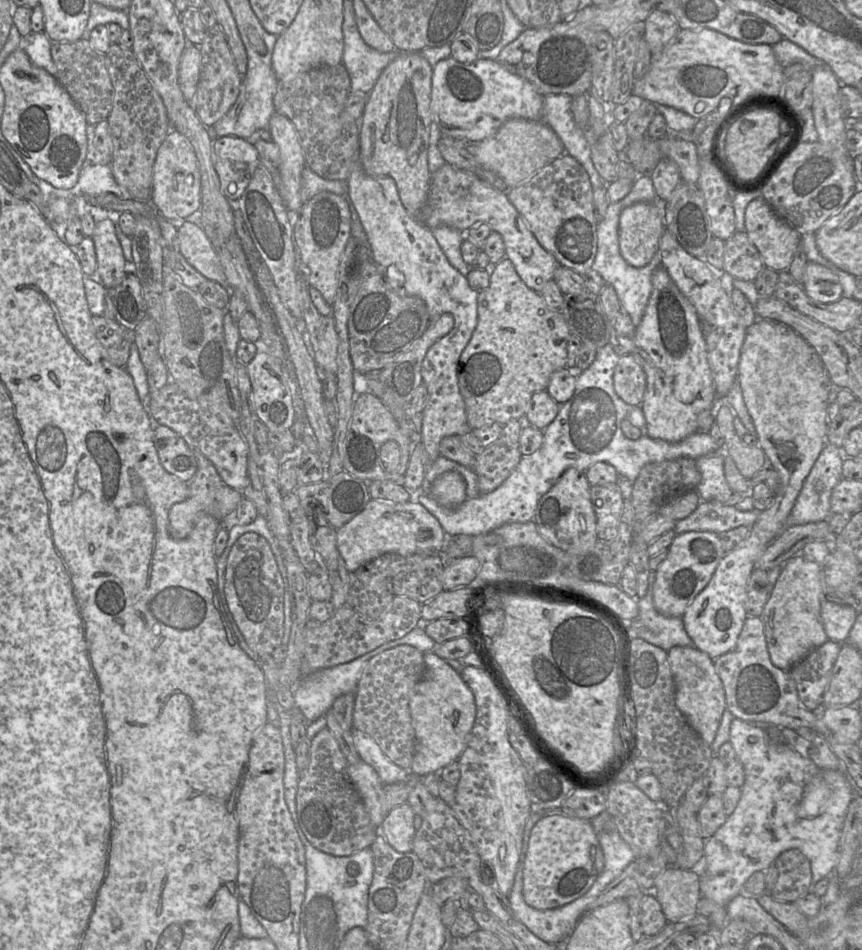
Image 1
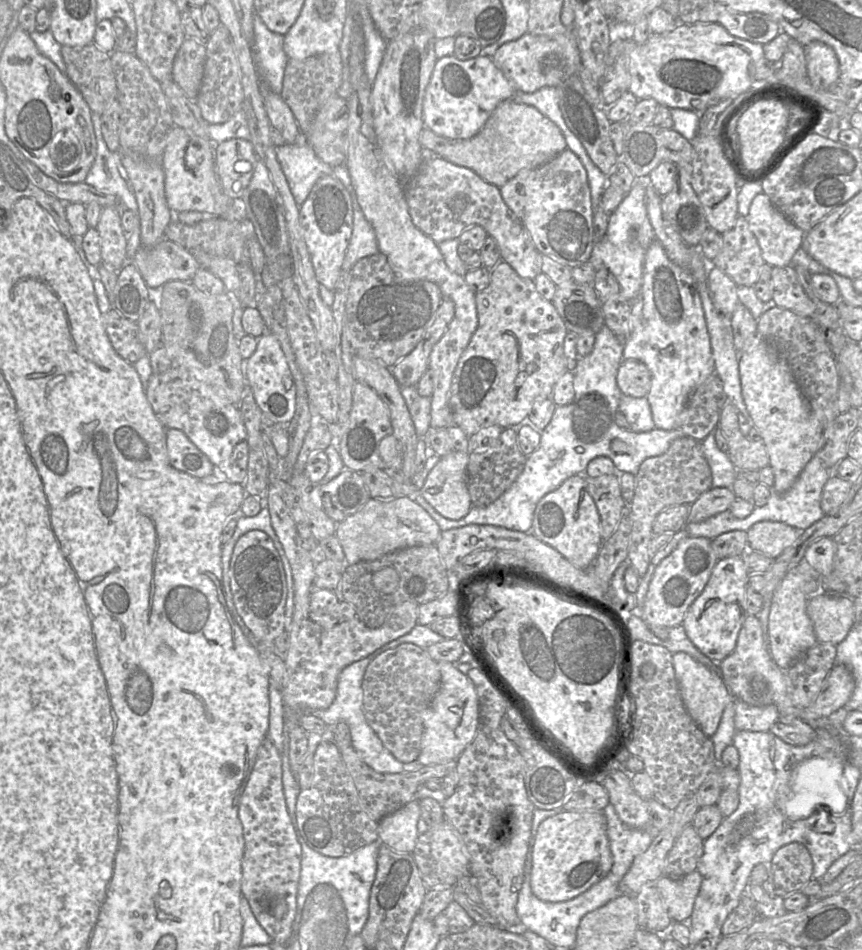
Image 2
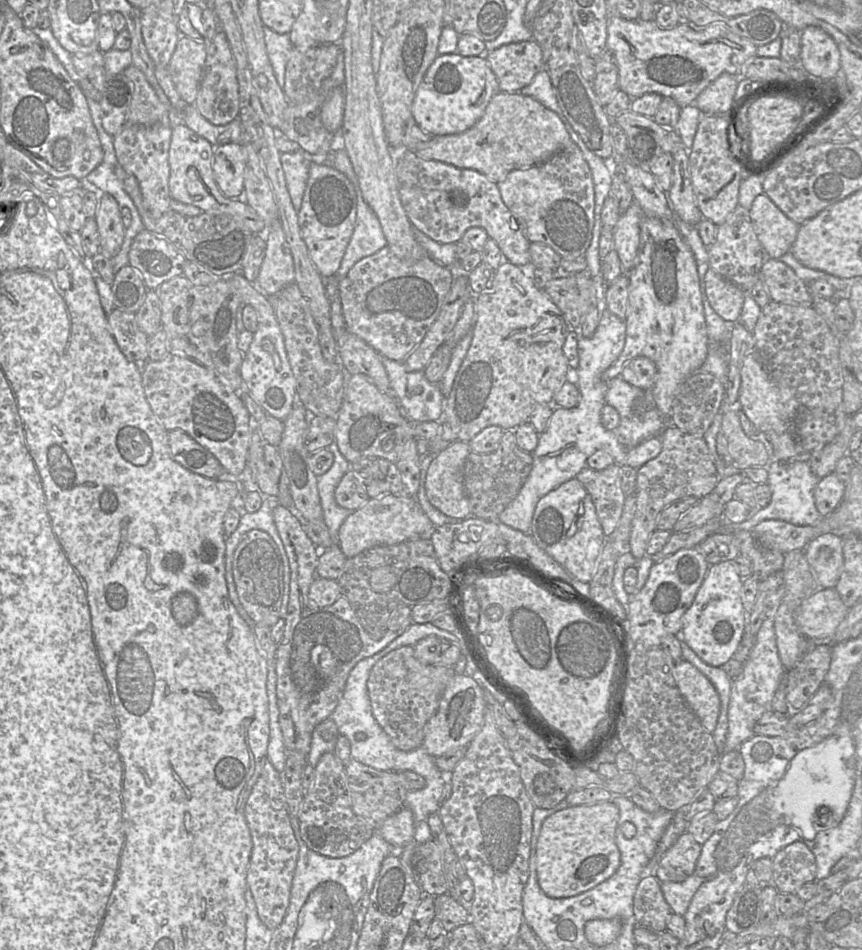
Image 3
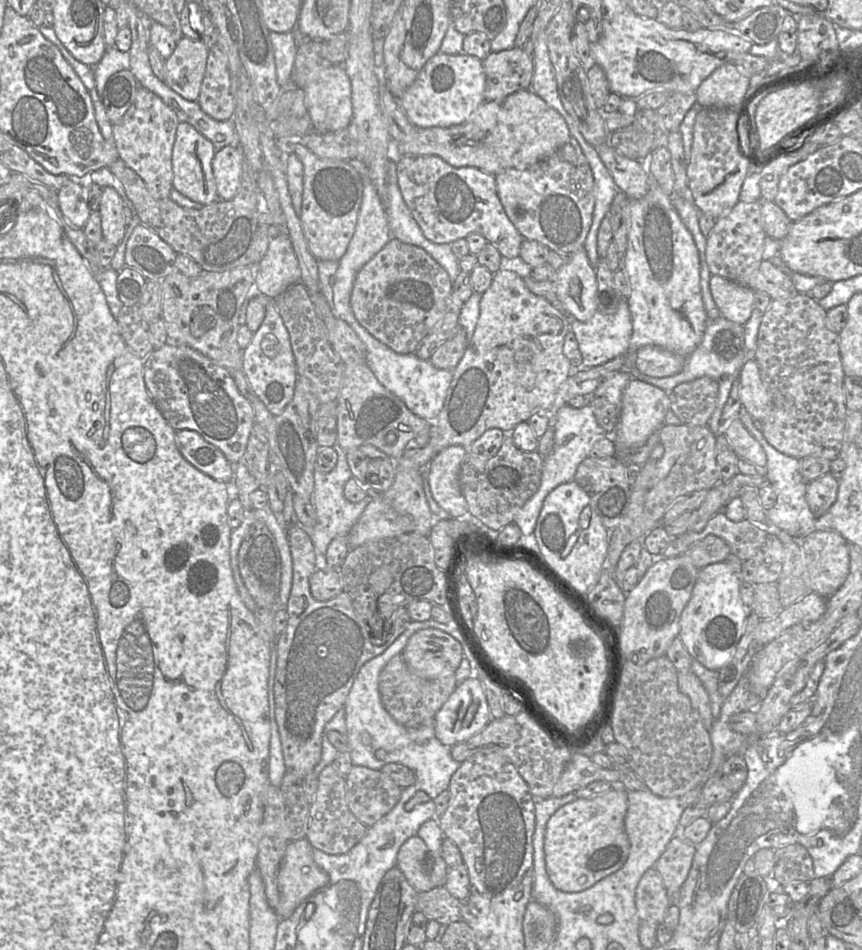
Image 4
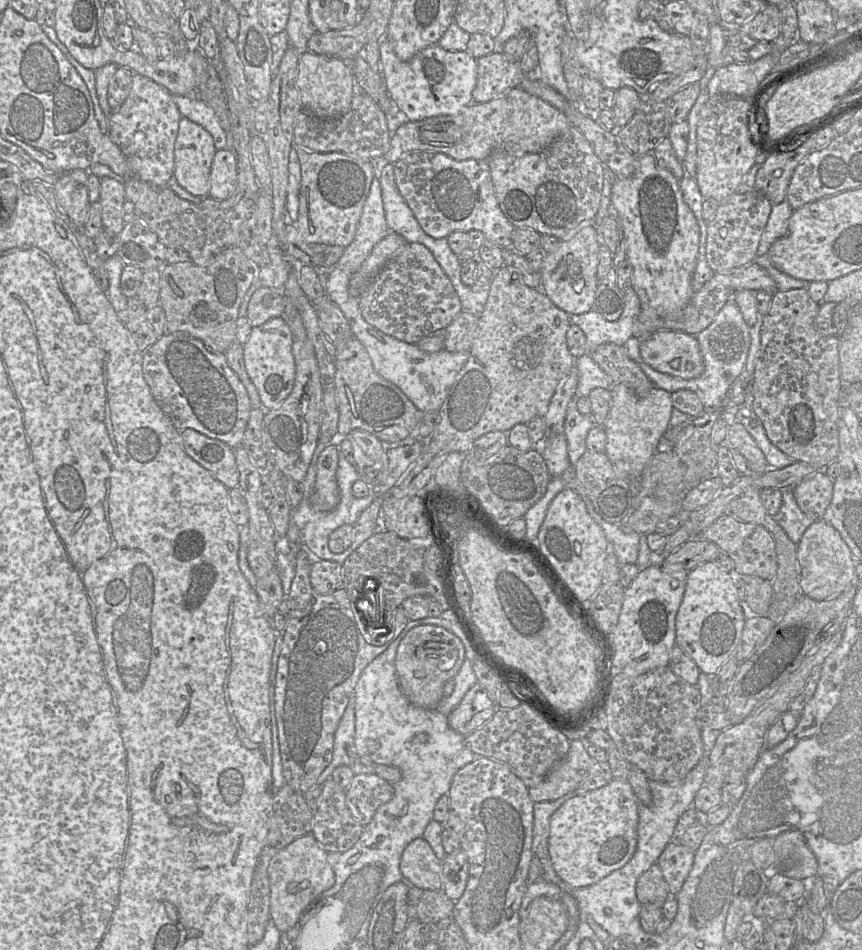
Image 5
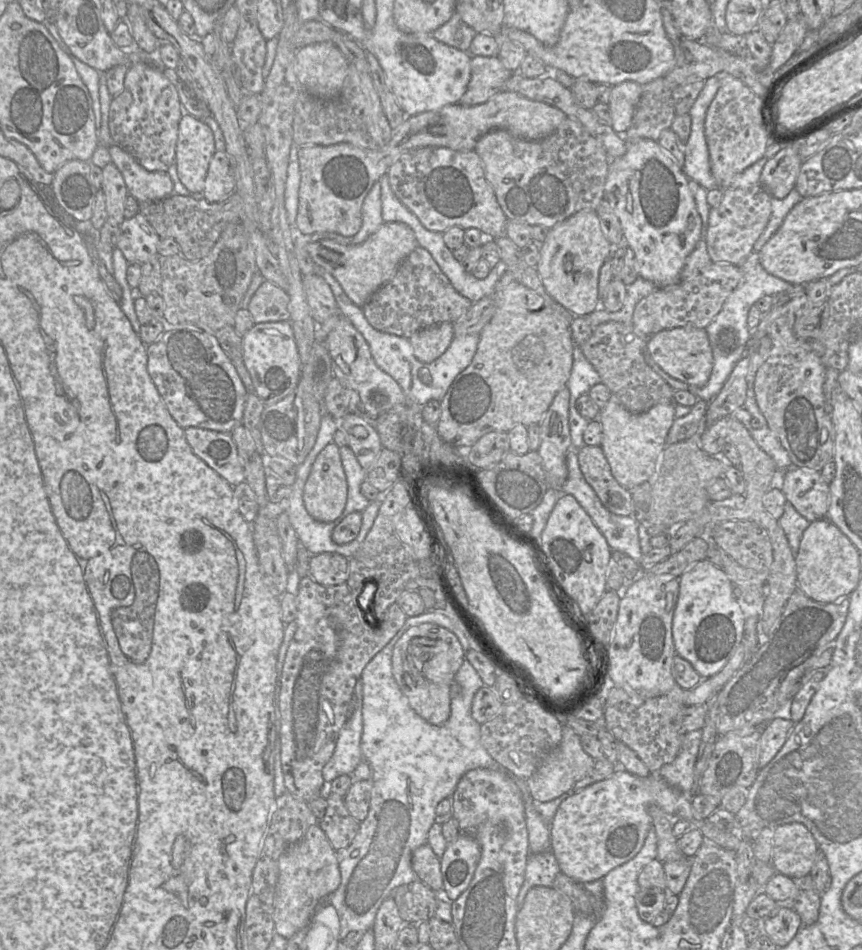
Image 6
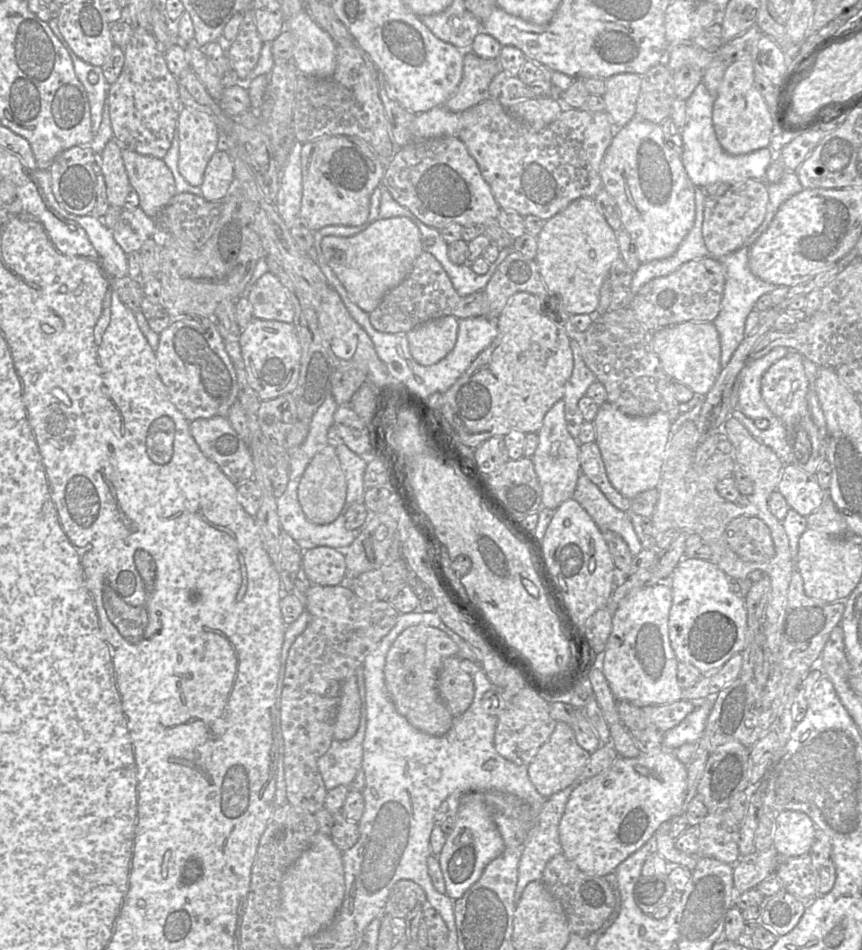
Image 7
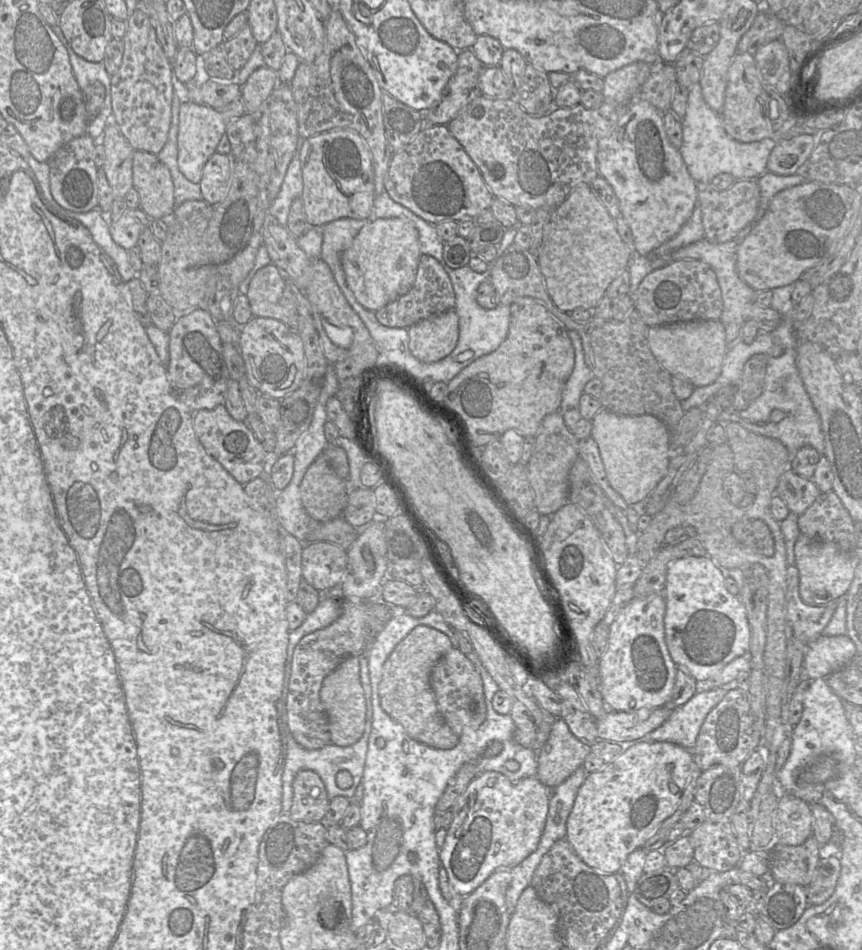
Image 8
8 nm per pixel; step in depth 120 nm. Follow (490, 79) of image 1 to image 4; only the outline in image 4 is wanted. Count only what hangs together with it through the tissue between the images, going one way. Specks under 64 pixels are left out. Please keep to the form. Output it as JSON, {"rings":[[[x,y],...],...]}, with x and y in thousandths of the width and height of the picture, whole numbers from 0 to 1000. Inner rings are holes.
{"rings":[[[508,54],[462,106],[483,135],[523,134],[539,128],[563,106],[563,89],[559,63],[539,56],[521,58]]]}

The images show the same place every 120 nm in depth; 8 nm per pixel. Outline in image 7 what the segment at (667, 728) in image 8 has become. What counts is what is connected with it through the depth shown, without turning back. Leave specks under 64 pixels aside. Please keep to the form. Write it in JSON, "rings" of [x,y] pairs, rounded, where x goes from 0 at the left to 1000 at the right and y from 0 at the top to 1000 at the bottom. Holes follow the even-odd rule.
{"rings":[[[824,731],[802,738],[806,745],[788,762],[770,771],[768,782],[771,788],[783,788],[795,782],[809,782],[817,773],[831,732]]]}

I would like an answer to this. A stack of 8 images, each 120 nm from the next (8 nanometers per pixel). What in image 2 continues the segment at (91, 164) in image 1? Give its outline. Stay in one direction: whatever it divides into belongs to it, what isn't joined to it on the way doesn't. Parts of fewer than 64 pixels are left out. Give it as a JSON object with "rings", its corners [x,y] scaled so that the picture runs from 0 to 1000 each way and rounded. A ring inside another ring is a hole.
{"rings":[[[106,118],[113,157],[110,168],[97,193],[119,202],[133,204],[138,211],[138,218],[160,223],[159,212],[143,180],[140,161],[125,157],[117,139],[116,123],[117,120]]]}

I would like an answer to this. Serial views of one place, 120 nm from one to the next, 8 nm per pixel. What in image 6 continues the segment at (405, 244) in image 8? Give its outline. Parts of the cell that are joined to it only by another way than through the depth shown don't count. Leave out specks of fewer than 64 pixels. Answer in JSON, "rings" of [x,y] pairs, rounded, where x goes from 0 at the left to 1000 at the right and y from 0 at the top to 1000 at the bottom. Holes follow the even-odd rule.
{"rings":[[[450,234],[415,258],[396,258],[374,252],[356,256],[355,262],[364,277],[385,288],[406,316],[421,324],[434,307],[456,293],[465,277],[484,259],[481,246],[473,237]]]}

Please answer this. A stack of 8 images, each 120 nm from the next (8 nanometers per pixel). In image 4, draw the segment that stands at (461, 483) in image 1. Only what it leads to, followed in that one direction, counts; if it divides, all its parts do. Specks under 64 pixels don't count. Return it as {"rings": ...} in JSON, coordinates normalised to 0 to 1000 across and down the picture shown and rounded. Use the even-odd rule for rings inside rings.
{"rings":[[[526,468],[508,476],[497,489],[497,508],[503,526],[523,544],[543,543],[534,514],[534,492],[543,473]]]}

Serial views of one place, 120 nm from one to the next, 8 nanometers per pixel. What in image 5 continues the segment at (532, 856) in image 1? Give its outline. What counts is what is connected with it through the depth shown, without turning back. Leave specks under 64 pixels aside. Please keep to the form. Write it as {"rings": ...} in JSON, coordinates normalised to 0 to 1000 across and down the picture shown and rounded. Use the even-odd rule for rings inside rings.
{"rings":[[[710,820],[704,826],[669,837],[654,844],[639,859],[636,898],[640,913],[660,935],[687,932],[723,913],[734,901],[739,891],[741,843],[727,821]]]}

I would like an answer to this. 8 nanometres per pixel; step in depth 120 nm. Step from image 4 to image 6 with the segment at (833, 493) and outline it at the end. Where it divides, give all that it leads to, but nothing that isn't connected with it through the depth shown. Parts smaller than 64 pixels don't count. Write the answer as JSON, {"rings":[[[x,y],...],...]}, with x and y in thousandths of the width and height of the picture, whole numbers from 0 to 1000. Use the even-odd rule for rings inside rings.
{"rings":[[[918,492],[910,495],[907,517],[923,538],[939,549],[958,545],[963,513],[951,496]]]}

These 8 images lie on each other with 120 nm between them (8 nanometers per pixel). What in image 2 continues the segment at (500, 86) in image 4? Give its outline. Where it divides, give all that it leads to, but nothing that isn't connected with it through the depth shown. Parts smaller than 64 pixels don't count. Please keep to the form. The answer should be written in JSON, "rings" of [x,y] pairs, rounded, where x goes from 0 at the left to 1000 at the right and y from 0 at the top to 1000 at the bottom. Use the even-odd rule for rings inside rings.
{"rings":[[[662,33],[640,39],[611,34],[603,40],[585,45],[571,59],[597,95],[618,98],[632,91],[647,92],[675,71],[669,41]]]}

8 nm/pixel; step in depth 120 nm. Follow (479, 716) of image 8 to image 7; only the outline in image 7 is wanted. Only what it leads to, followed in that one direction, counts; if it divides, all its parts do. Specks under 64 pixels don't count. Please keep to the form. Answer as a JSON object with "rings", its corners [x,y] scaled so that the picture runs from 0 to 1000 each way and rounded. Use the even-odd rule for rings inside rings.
{"rings":[[[517,693],[508,711],[508,727],[526,755],[536,753],[548,741],[550,718],[534,702],[534,693]]]}

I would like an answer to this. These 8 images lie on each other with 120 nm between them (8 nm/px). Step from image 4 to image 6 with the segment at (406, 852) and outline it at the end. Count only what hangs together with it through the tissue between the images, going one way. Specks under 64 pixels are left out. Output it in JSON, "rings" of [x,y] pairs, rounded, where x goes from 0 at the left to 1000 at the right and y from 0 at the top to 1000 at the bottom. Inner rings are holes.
{"rings":[[[497,887],[491,888],[479,897],[477,909],[488,928],[506,940],[513,940],[514,926],[510,903],[502,897]]]}

